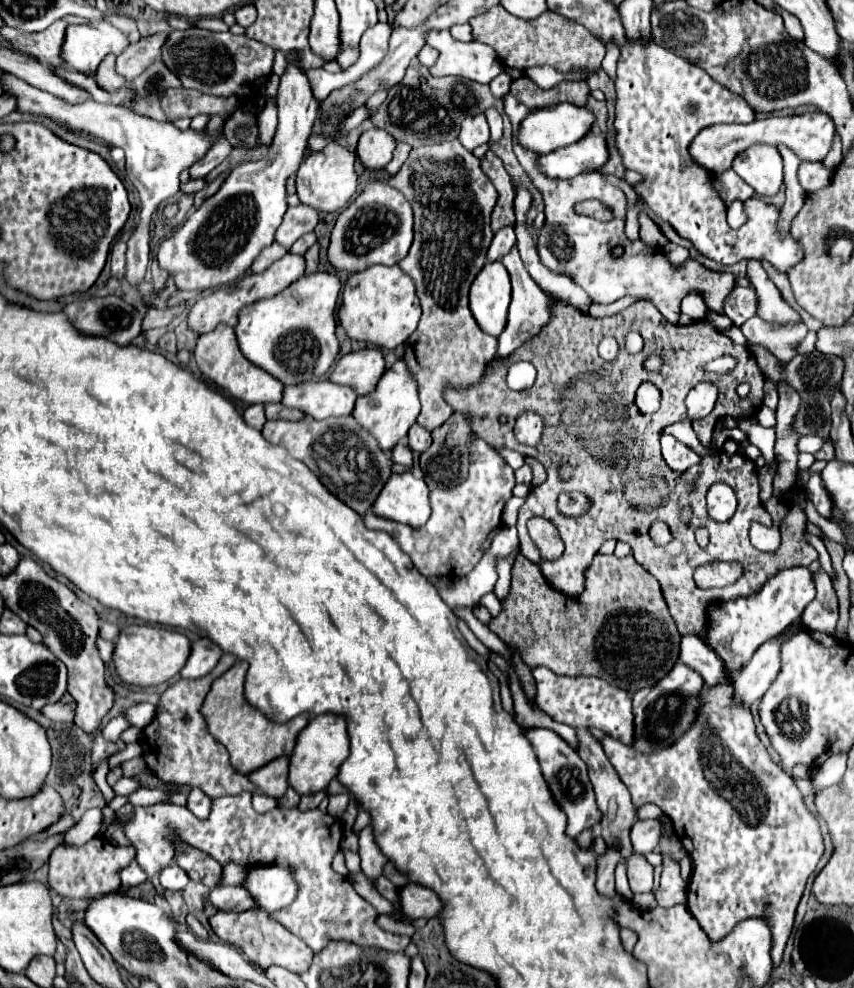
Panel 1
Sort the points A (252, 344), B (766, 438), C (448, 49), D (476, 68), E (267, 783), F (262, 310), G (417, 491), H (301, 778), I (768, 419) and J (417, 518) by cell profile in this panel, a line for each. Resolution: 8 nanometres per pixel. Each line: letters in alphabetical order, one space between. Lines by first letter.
A F
B
C D
E
G J
H
I

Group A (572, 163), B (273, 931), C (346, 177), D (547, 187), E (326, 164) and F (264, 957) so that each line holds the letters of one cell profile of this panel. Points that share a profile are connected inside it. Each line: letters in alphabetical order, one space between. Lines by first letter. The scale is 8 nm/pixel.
A
B F
C E
D

